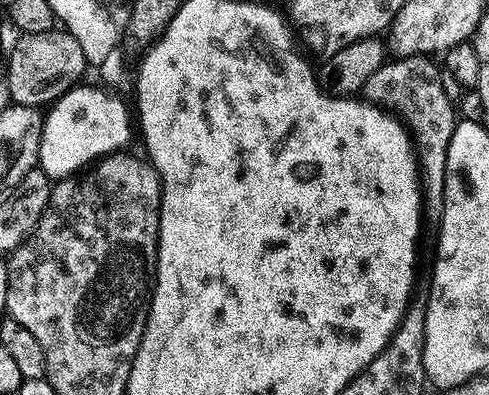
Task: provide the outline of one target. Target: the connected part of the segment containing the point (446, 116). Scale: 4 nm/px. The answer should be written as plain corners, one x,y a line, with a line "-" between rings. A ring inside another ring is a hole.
404,56
402,58
391,58
382,64
382,66
377,69
373,74
369,74
369,78
367,81
363,83
363,87
361,89
361,96
366,103
376,105
392,114
394,114
402,123
405,125
412,141
413,147
417,153
417,163
419,166
419,170
421,173
421,192
425,197
425,212
427,212
431,216
435,216
434,218
442,217
443,215
443,187
445,186
445,162
447,161
447,147
449,146
449,142
453,138
453,130
457,126
457,108
451,105
451,100
447,97
447,92
443,89
443,80
444,77
441,75
439,77
439,72
435,69
434,59
425,57
425,56

